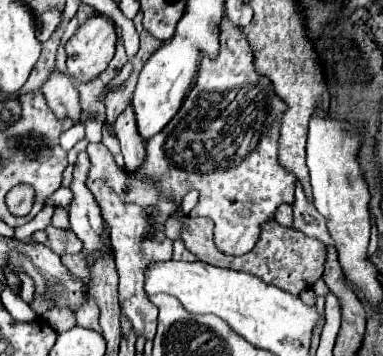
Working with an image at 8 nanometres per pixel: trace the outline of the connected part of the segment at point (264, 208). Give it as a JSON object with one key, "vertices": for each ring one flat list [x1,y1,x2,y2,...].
{"vertices":[[228,16,220,24,220,52,216,58,204,56,200,62,198,78,194,90,190,90,178,114,158,132,150,142,146,142,146,162,138,174,120,172,114,164,108,148,100,144,88,144,86,154,90,158,90,170,86,178,88,190,94,194,96,204,100,206,100,216,110,228,112,248,116,252,116,270,120,276,120,306,130,318,138,334,144,334,152,340,158,324,158,308,148,300,144,290,144,272,150,262,170,260,172,242,164,236,164,222,174,210,174,202,180,202,182,196,194,188,200,192,198,204,192,208,190,218,208,216,216,224,216,246,228,256,240,256,250,252,260,236,260,228,274,218,274,212,280,204,294,202,296,176,278,164,278,138,280,138,280,120,288,104,276,96,268,78,260,76,254,70,254,54,246,36,246,30,232,24]]}

